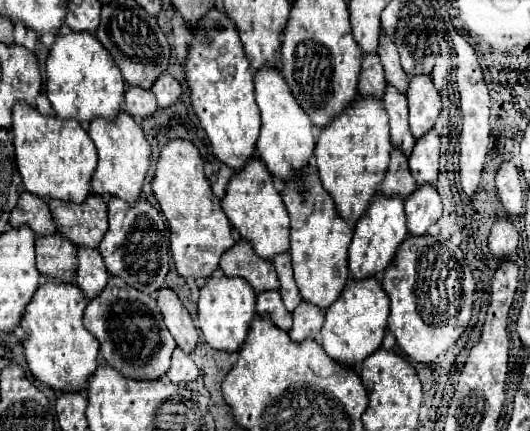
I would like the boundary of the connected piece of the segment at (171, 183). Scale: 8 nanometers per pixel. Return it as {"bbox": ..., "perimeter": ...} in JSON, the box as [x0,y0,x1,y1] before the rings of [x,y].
{"bbox":[152,139,236,279],"perimeter":[[[172,139],[162,147],[152,179],[152,191],[168,221],[170,251],[178,273],[194,279],[210,277],[218,267],[220,255],[236,241],[232,237],[232,225],[220,207],[220,199],[214,195],[210,181],[204,175],[200,151],[192,141]]]}

